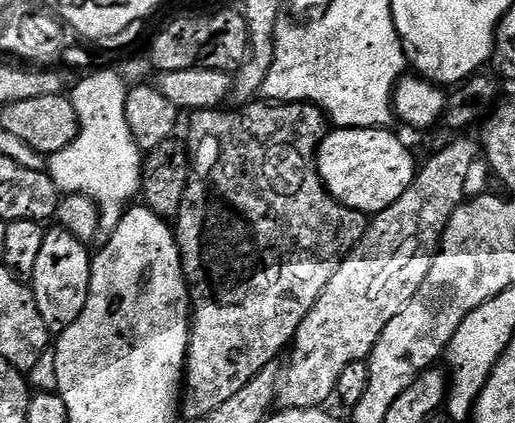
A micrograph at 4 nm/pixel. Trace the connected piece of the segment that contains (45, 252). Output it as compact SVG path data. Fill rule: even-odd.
M53 226L46 231L43 246L39 249L39 259L35 261L35 274L31 277L31 287L35 294L35 302L39 306L39 314L43 314L43 322L50 333L66 332L83 314L83 306L87 306L93 261L90 249L75 234L67 234L60 226Z

